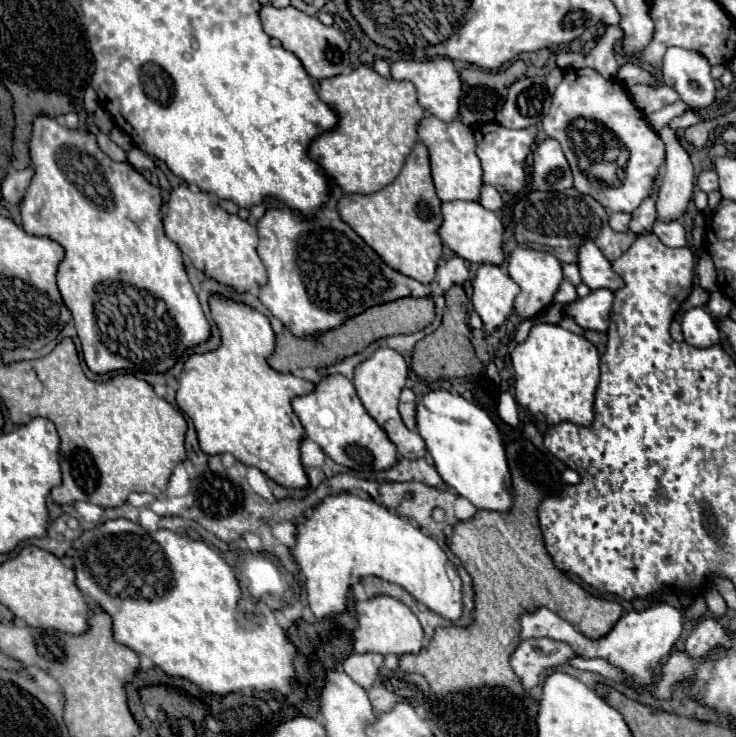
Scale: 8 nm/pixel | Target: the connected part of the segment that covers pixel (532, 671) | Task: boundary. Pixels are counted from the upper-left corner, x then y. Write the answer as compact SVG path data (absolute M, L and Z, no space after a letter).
M526 639L510 655L510 667L522 679L522 687L528 691L538 685L540 671L556 665L566 665L576 655L572 647L552 639Z

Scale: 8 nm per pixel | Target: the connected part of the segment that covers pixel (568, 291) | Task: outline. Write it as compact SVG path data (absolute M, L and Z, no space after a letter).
M562 281L560 283L560 287L558 287L558 291L554 293L554 303L562 303L562 305L568 305L568 303L572 303L572 301L576 301L576 289L574 289L574 285L570 283L570 281Z

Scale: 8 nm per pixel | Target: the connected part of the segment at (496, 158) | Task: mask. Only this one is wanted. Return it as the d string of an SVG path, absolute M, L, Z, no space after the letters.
M490 123L486 127L476 129L478 145L476 145L476 155L482 161L482 181L496 187L498 191L508 191L508 193L518 193L524 187L526 173L524 173L524 161L530 153L532 143L536 141L536 127L526 127L526 129L508 129L500 127L498 123Z

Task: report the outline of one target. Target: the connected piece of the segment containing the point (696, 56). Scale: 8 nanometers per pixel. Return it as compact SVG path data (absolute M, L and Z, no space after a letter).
M670 47L662 61L662 77L678 91L682 101L694 109L710 107L716 99L716 85L710 77L710 63L704 55L682 47Z

